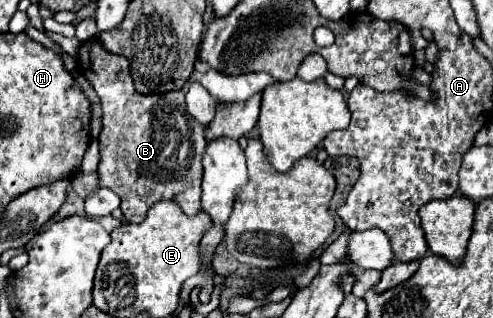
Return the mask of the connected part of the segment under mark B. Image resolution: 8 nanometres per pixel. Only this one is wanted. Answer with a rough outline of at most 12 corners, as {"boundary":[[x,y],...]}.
{"boundary":[[97,38],[77,66],[103,110],[99,186],[123,218],[201,210],[205,128],[183,92],[139,94]]}

